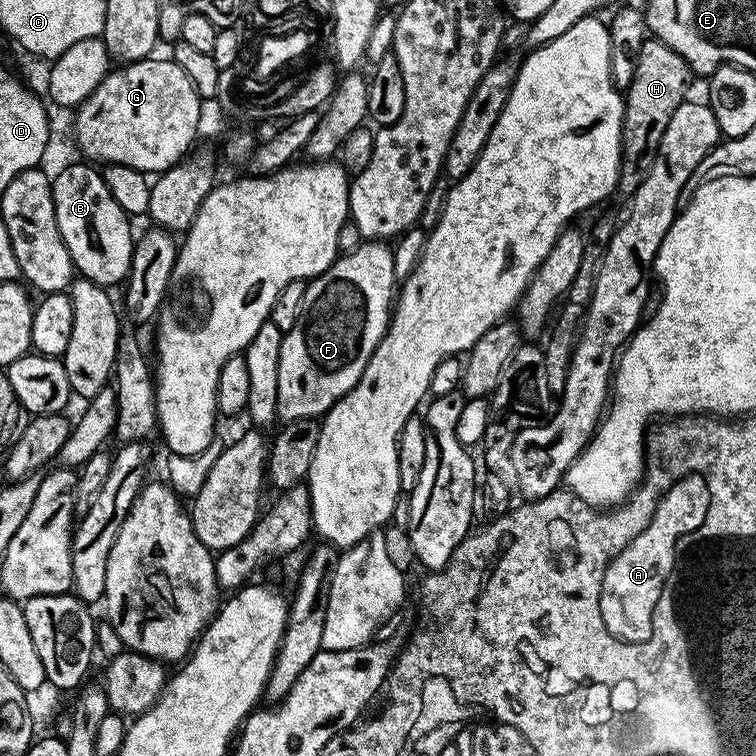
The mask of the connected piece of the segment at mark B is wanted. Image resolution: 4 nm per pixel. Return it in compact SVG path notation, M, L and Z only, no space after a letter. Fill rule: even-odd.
M80 162L84 164L68 164L64 169L61 170L57 176L54 176L52 180L52 197L54 198L54 210L56 211L56 217L58 218L58 230L62 234L62 238L66 242L68 247L68 253L72 259L73 269L83 279L92 280L94 283L101 286L109 286L108 284L117 284L117 286L123 285L128 279L128 272L132 269L132 250L134 247L134 235L132 236L132 228L130 223L130 217L127 212L122 210L122 206L118 206L118 202L114 202L114 198L110 194L110 190L106 186L103 175L99 171L95 172L93 165L88 162Z

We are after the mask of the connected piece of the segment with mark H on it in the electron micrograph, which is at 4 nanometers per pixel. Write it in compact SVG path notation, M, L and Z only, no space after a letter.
M655 38L645 40L642 54L638 54L634 82L630 82L630 86L623 93L624 121L620 169L615 191L617 197L632 197L638 186L642 186L646 174L650 174L650 166L654 166L654 158L662 142L662 134L666 134L666 126L670 126L670 118L674 118L674 110L678 110L678 106L684 103L689 95L688 83L691 80L694 80L694 73L682 58L682 54L670 50L670 46L666 46L666 42L661 40Z

